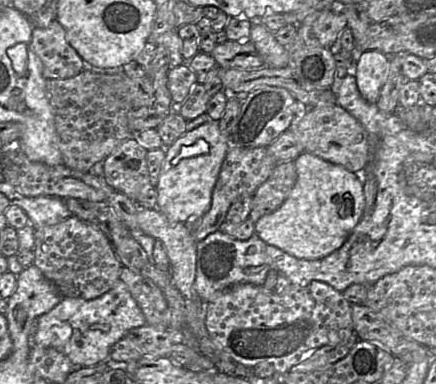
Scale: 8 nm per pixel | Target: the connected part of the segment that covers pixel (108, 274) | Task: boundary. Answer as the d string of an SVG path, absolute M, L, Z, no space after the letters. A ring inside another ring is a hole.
M71 215L65 220L34 230L33 264L51 281L64 298L95 299L108 292L119 279L122 265L108 238L96 227Z

